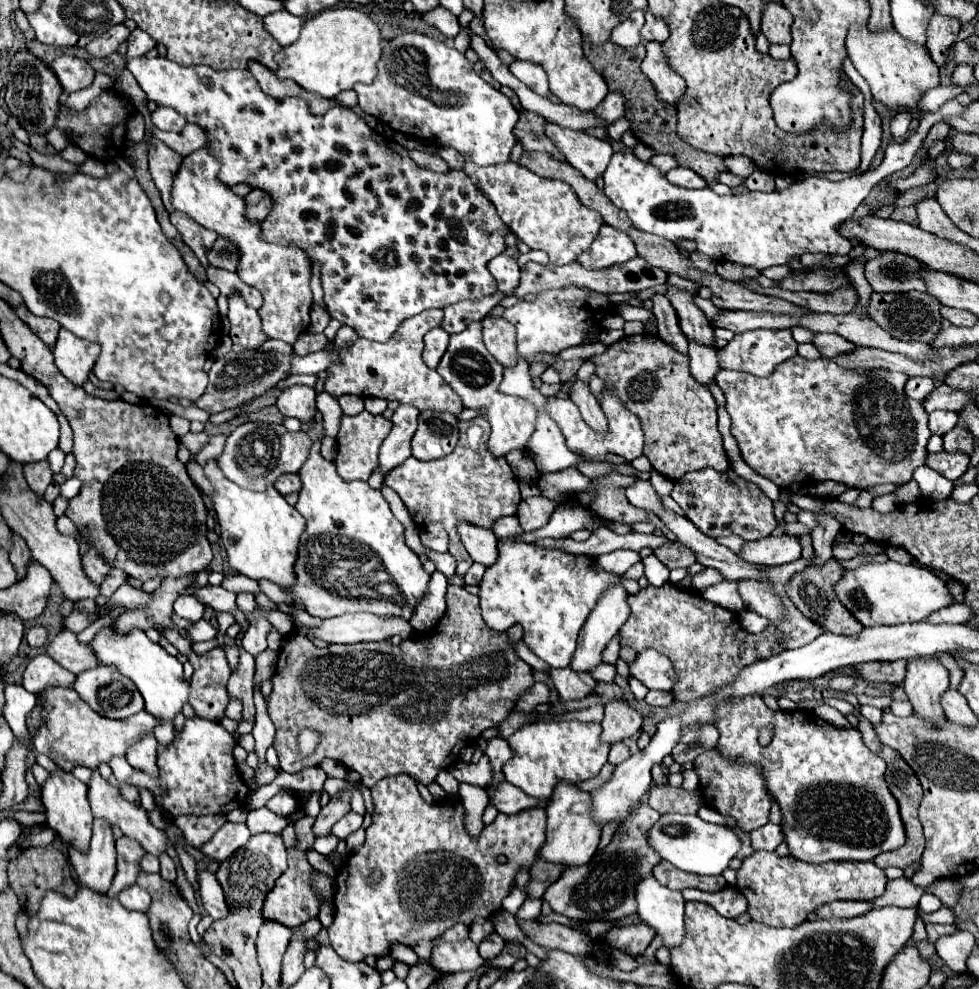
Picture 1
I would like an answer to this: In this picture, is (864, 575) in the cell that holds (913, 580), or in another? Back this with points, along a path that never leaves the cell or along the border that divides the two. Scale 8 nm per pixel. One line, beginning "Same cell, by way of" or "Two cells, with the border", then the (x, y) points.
Same cell, by way of (890, 586)

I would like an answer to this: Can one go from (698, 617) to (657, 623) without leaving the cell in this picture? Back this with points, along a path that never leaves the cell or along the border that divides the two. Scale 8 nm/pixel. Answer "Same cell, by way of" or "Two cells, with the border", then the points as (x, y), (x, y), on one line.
Same cell, by way of (684, 620)

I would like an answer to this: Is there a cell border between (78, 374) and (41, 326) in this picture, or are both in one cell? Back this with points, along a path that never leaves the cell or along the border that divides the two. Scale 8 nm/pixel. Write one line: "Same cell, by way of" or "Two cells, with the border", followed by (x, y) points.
Two cells, with the border (52, 348), (57, 343), (57, 338), (62, 327)

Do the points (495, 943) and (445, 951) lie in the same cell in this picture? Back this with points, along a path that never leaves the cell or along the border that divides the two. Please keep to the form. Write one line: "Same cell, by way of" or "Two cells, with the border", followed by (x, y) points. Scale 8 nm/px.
Two cells, with the border (478, 945), (479, 956), (483, 958), (483, 960), (486, 960), (486, 963)

